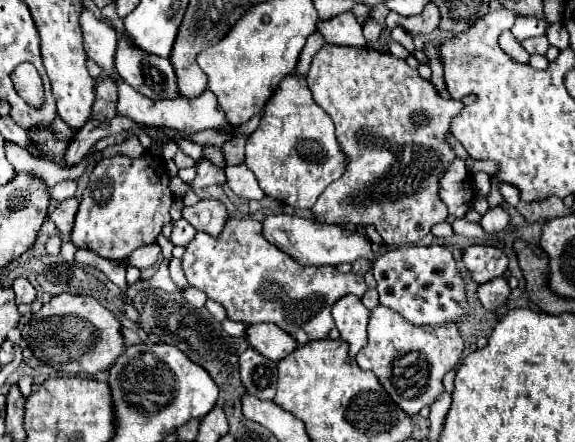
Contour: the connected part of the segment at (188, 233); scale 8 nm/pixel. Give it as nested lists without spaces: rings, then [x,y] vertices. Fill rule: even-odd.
[[[180,219],[180,221],[174,221],[174,229],[172,229],[172,235],[170,235],[170,241],[176,247],[188,247],[188,243],[194,239],[194,235],[196,235],[196,229],[186,219]]]

